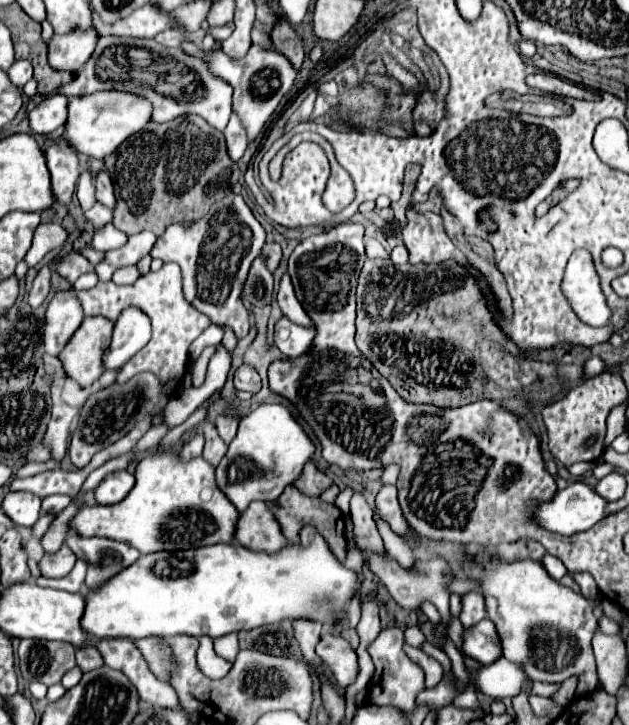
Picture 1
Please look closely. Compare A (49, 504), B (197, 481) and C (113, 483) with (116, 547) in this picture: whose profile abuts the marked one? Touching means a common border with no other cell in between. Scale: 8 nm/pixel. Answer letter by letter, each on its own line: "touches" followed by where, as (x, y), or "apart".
A: apart
B: touches (107, 538)
C: apart

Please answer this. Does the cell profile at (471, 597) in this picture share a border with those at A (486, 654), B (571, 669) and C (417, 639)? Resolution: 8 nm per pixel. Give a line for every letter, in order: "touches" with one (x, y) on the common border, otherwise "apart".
A: touches (476, 622)
B: touches (484, 603)
C: apart

